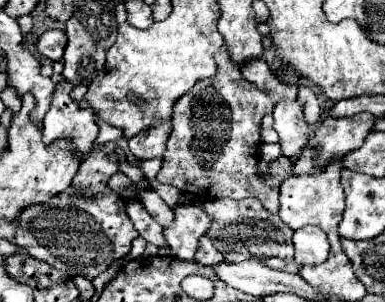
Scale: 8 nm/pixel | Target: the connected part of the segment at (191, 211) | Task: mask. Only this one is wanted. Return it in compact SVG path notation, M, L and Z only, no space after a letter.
M185 205L173 211L175 211L175 223L173 227L163 231L169 241L171 255L179 259L193 259L199 237L211 225L211 217L207 217L207 213L203 213L203 209L197 205Z

